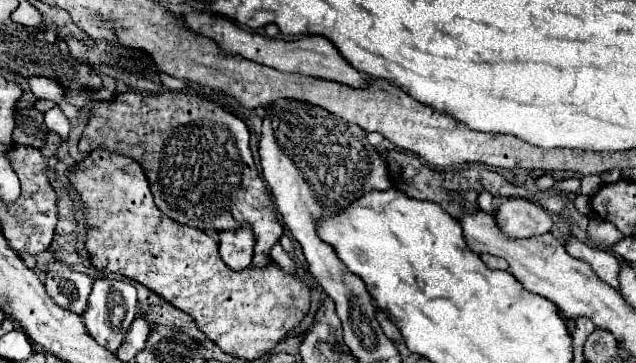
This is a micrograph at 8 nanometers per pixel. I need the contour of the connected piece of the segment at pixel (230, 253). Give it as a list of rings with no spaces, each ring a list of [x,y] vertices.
[[[249,224],[235,230],[223,230],[219,238],[219,254],[229,268],[241,270],[251,264],[255,238]]]

